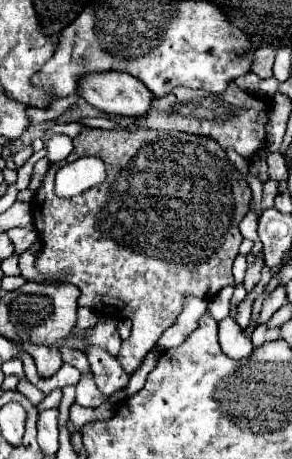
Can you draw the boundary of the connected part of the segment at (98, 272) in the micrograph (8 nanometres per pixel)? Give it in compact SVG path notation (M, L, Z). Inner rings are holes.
M82 128L74 138L74 152L66 162L74 162L82 156L104 160L106 182L92 186L78 196L58 198L54 194L54 176L60 164L50 166L44 186L36 192L32 206L34 226L44 227L44 247L35 266L49 276L46 284L71 283L78 287L80 306L86 306L100 316L110 314L132 320L132 338L124 340L118 352L118 362L132 374L156 346L162 332L176 322L186 294L208 300L234 282L232 262L238 256L238 246L242 242L238 222L248 212L252 190L236 166L226 160L224 148L206 136L158 130L128 132L126 128ZM58 274L62 278L53 279Z

